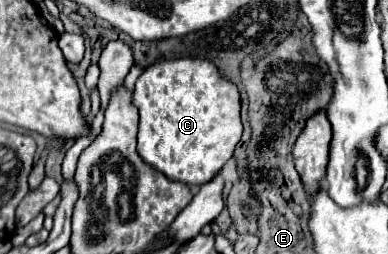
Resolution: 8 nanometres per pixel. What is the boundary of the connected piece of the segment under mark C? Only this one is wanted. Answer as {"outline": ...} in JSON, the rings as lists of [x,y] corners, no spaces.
{"outline":[[[162,59],[136,81],[134,103],[140,111],[138,153],[172,181],[208,183],[232,157],[242,137],[240,91],[208,59]]]}

